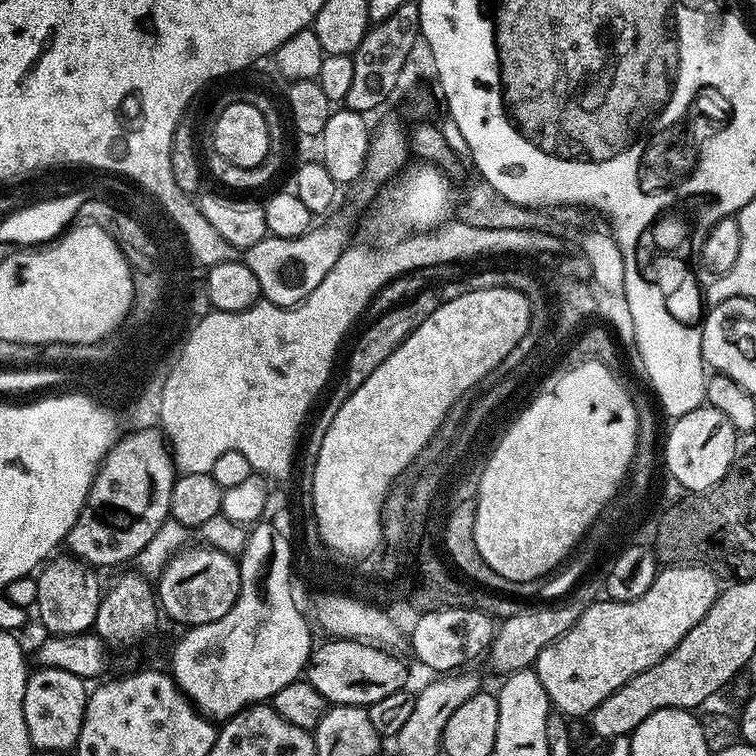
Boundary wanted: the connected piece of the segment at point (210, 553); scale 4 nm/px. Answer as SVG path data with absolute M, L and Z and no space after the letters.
M185 546L165 562L155 585L158 603L165 617L183 626L218 622L234 606L240 593L240 565L237 557L207 546Z

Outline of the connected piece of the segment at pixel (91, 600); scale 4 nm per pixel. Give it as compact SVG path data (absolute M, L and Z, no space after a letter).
M71 554L57 555L39 569L36 576L38 598L34 612L40 615L40 624L48 636L80 636L95 625L102 595L102 583L97 569L77 560Z

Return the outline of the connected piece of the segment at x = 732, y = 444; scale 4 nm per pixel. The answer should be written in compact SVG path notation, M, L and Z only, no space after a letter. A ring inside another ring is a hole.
M701 406L682 414L671 421L672 429L668 432L668 441L662 444L664 464L668 467L667 475L681 483L683 491L699 494L720 483L720 479L732 468L732 461L737 459L736 439L738 433L720 410Z

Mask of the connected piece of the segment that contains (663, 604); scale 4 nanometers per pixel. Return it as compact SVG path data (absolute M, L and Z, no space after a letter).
M678 564L661 567L650 590L646 590L646 594L642 594L642 598L634 602L600 598L596 603L589 604L584 609L582 618L574 622L572 629L558 637L550 646L546 646L546 650L542 650L542 654L538 654L536 659L534 670L546 690L549 705L568 718L587 717L598 706L598 702L610 698L610 694L614 694L618 686L670 654L670 650L674 650L674 646L678 646L678 642L686 638L688 631L698 626L702 618L706 618L706 610L714 606L721 591L722 584L716 573L700 567L699 564Z

